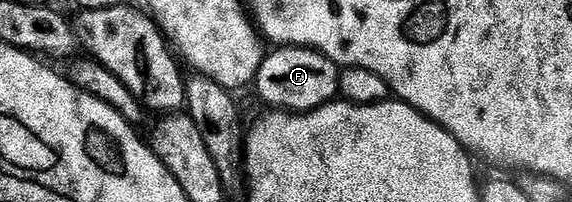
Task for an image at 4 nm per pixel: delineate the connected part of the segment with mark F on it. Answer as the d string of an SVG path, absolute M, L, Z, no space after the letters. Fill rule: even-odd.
M286 46L266 53L255 83L258 96L277 112L317 110L334 101L340 88L341 76L337 63L315 50L306 50L299 46Z

